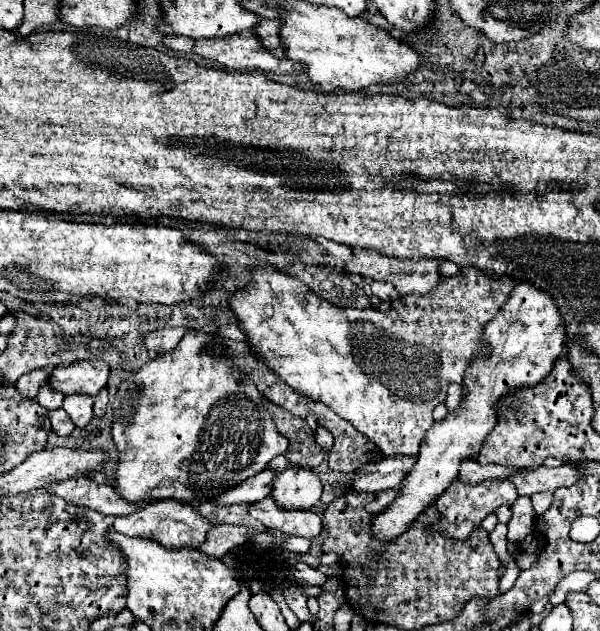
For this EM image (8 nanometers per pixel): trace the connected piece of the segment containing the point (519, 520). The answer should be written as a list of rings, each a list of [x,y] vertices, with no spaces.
[[[516,498],[512,504],[512,520],[508,522],[508,552],[520,550],[524,538],[534,530],[534,508],[530,498]]]

